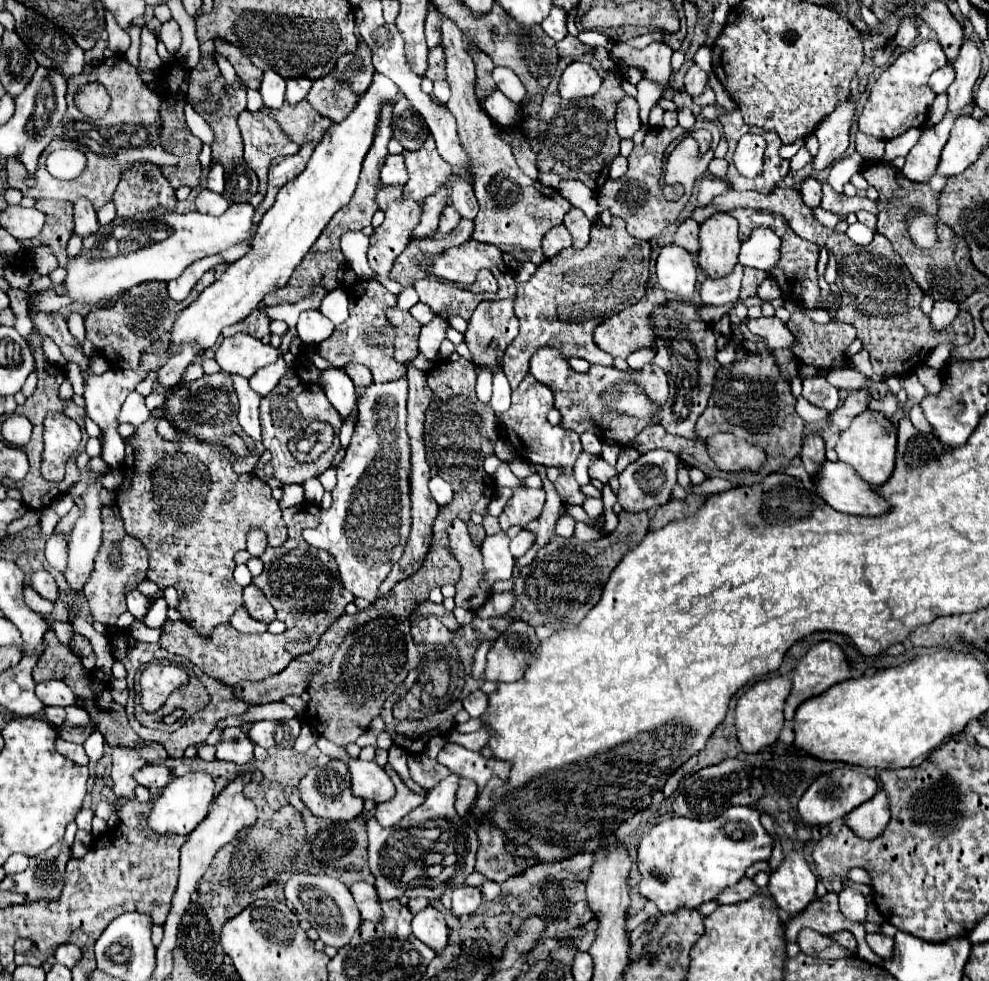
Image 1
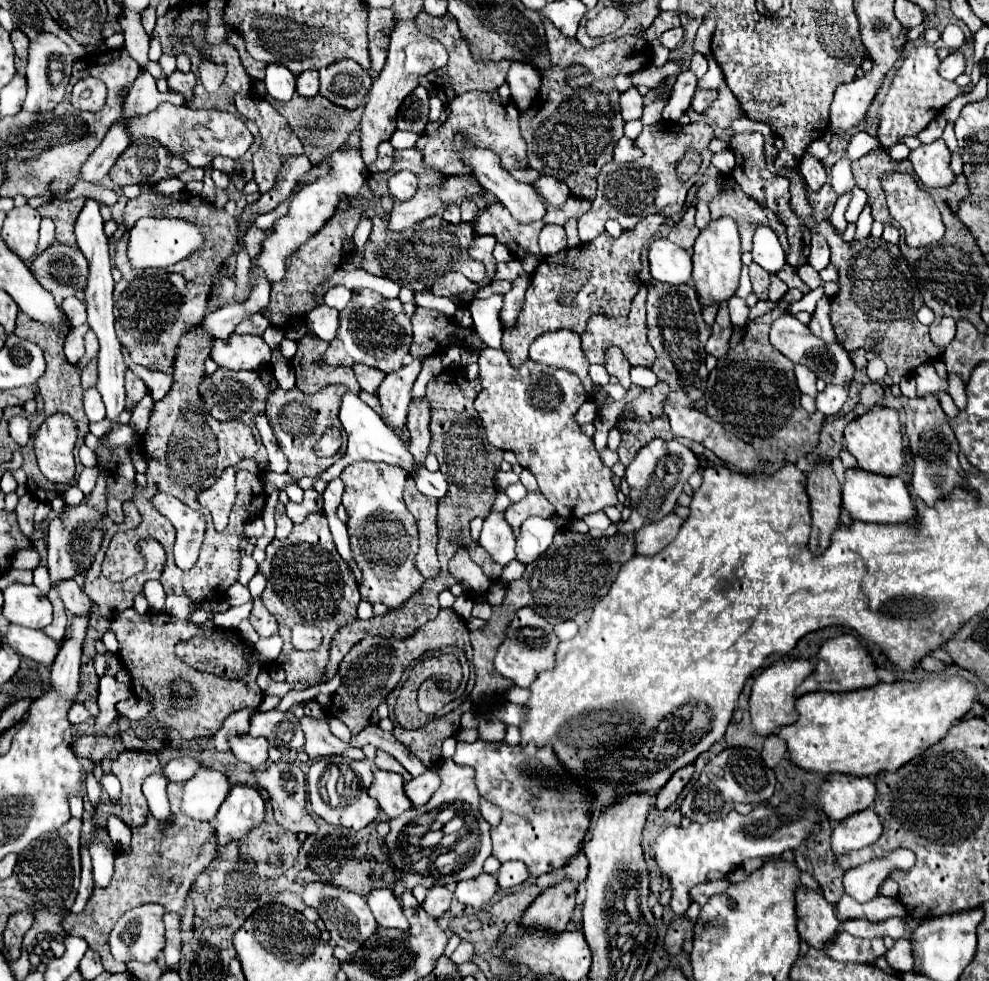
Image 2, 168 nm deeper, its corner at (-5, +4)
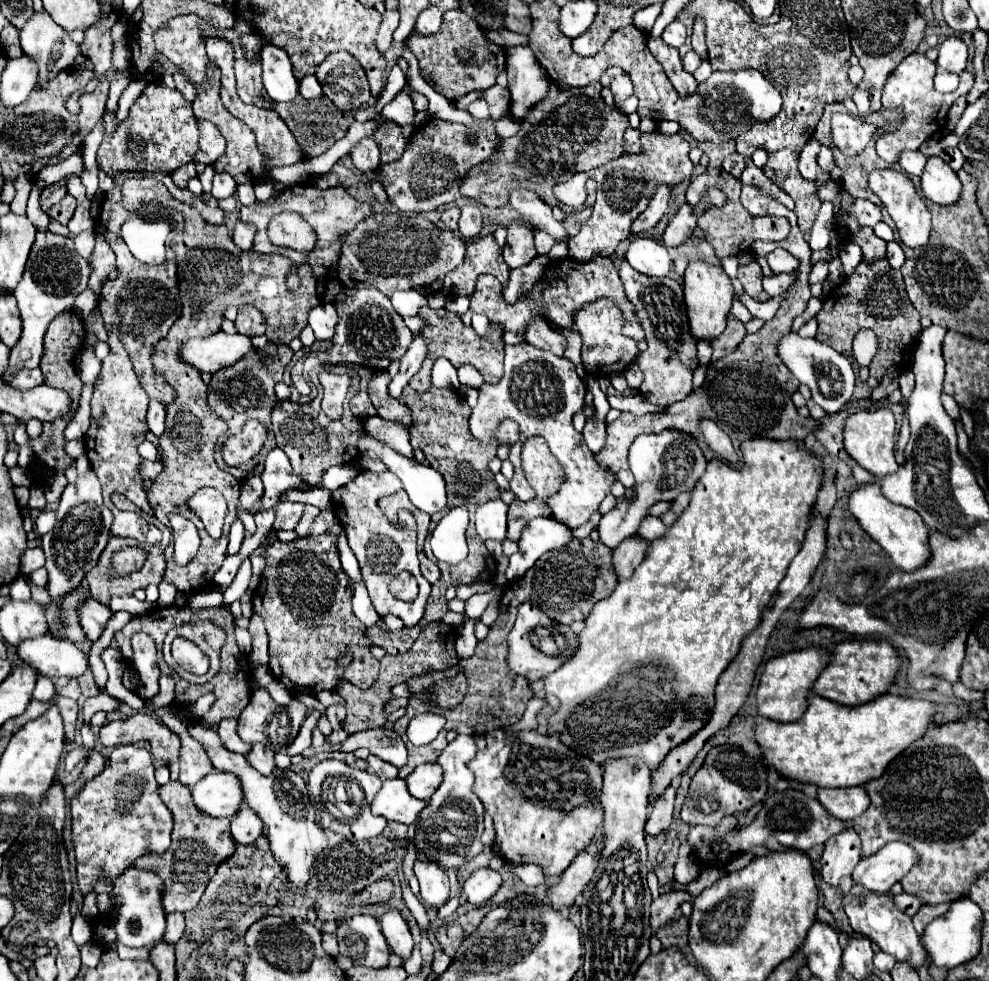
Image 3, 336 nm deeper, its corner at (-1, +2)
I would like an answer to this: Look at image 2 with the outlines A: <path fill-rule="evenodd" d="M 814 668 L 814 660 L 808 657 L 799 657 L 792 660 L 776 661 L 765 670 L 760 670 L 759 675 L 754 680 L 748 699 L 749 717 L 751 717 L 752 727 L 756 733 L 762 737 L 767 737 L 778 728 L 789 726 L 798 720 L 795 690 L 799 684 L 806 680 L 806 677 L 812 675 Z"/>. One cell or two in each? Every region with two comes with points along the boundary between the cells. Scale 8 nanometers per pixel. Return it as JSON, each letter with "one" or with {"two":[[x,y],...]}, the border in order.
{"A":"one"}

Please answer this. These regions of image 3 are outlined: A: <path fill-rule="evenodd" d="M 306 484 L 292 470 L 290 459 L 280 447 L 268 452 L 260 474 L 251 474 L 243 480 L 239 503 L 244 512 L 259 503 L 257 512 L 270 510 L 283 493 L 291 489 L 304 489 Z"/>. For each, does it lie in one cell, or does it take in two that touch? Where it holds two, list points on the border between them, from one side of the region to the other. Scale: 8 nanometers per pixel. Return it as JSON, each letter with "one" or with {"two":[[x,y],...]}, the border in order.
{"A":{"two":[[259,474],[262,492],[257,499],[258,502]]}}

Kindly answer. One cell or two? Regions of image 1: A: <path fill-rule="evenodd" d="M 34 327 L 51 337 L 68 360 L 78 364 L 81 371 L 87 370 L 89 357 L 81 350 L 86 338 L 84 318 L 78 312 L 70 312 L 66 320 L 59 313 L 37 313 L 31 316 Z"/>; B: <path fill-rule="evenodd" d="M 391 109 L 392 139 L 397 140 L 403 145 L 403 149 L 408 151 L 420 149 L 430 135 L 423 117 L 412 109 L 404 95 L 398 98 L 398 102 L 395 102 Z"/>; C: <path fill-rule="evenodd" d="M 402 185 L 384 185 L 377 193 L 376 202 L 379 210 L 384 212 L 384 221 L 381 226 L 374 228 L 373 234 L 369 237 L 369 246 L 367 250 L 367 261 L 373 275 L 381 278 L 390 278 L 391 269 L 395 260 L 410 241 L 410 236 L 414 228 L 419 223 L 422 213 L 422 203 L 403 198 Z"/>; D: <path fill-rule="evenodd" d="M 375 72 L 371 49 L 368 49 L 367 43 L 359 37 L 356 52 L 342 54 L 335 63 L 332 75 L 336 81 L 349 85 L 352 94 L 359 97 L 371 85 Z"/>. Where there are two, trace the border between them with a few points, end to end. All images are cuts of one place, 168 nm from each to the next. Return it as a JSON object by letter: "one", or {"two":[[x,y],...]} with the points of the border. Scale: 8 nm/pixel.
{"A":{"two":[[66,320],[67,329],[80,348]]},"B":"one","C":"one","D":"one"}

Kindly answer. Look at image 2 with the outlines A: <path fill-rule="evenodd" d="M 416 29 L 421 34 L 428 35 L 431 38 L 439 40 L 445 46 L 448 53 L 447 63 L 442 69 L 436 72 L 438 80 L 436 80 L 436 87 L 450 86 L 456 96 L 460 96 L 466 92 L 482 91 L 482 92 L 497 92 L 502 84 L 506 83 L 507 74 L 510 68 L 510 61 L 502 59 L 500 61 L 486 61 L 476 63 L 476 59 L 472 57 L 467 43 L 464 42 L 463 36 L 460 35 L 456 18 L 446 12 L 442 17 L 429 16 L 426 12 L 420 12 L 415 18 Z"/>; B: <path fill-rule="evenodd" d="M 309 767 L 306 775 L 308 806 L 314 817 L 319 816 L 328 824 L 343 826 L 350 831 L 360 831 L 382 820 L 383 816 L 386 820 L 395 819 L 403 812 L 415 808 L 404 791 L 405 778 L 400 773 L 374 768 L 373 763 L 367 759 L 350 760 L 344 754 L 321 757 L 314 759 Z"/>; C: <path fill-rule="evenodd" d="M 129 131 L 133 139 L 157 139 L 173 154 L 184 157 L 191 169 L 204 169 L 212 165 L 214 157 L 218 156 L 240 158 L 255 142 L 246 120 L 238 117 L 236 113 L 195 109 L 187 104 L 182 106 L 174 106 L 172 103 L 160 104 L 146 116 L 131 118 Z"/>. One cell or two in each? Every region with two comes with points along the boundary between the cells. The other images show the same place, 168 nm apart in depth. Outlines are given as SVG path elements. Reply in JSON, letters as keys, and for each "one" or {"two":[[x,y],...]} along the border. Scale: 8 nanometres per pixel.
{"A":"one","B":{"two":[[374,768],[372,770],[373,781],[368,786],[367,793],[379,806],[382,816]]},"C":"one"}

